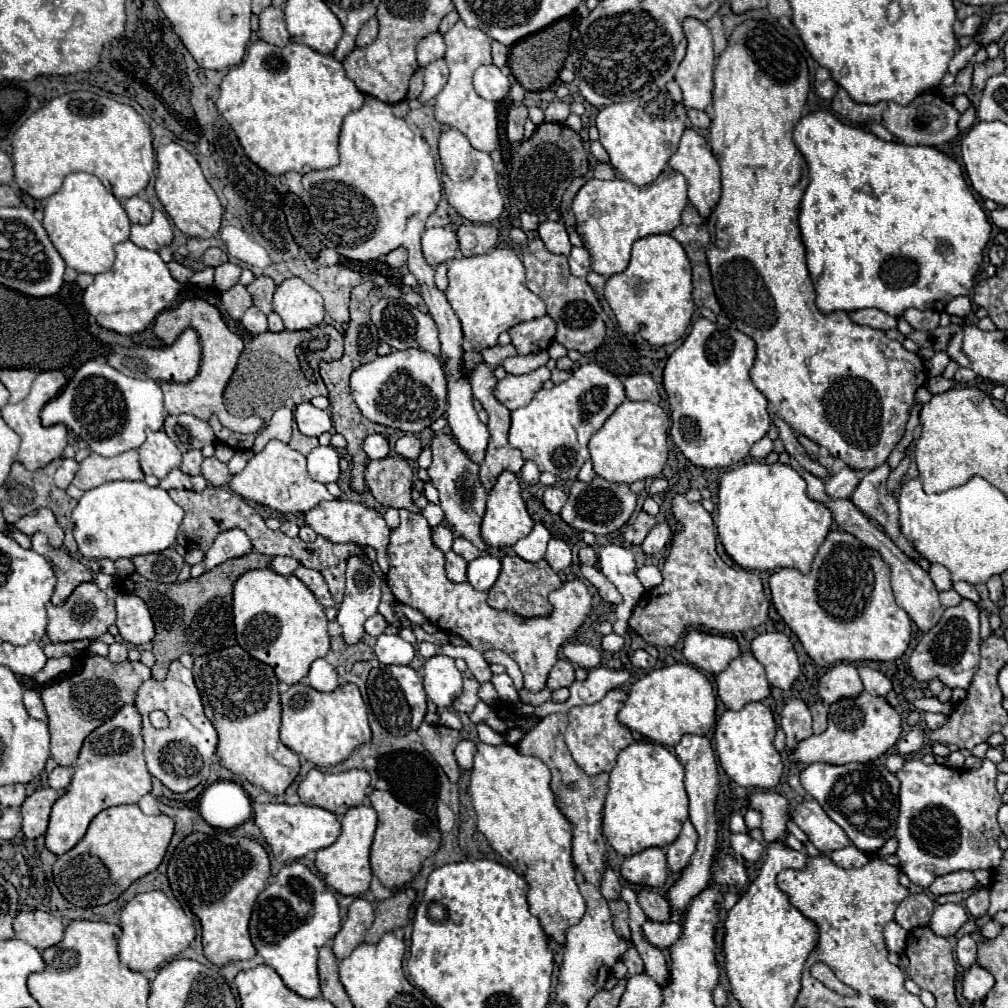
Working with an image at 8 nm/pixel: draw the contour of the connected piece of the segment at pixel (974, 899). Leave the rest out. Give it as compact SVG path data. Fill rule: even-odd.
M978 890L966 900L966 908L974 918L980 918L988 910L988 890Z

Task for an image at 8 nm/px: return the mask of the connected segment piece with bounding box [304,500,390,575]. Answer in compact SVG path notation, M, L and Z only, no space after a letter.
M328 500L328 502L320 502L318 506L314 506L312 510L308 510L304 514L304 520L308 526L312 526L316 530L316 534L328 538L330 542L354 542L358 546L372 546L378 552L377 563L382 570L382 574L387 574L389 570L389 560L386 556L386 544L388 544L388 536L390 536L390 528L386 526L384 518L380 512L376 512L370 506L358 504L358 502L346 502L346 500Z

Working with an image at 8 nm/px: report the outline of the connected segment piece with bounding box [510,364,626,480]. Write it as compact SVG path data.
M582 364L566 382L538 390L528 406L512 412L510 446L518 448L524 460L536 462L540 472L550 472L560 480L576 480L582 464L590 460L588 440L624 400L626 392L616 376L598 364Z

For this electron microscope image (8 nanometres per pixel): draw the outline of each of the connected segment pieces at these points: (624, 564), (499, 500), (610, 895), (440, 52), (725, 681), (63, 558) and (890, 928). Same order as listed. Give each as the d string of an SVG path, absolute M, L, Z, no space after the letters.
M606 544L598 552L598 568L624 596L624 602L616 606L616 622L614 622L614 632L624 636L628 630L628 618L632 614L632 608L644 594L644 586L636 578L636 558L630 548Z
M502 472L488 494L488 506L486 506L486 514L482 522L482 538L490 546L506 550L514 546L520 538L528 536L532 532L532 526L534 526L534 520L530 518L526 504L522 500L522 488L520 488L518 476L514 472Z
M608 866L606 872L602 874L602 882L600 882L600 894L606 898L606 900L616 900L620 898L620 880L618 876L614 874L614 870Z
M432 32L424 36L416 46L417 62L420 68L444 56L444 36L440 32Z
M750 652L734 658L730 666L716 676L716 690L730 710L742 710L748 702L770 696L766 670Z
M36 532L32 536L32 550L38 552L40 556L44 556L46 560L50 560L54 574L58 578L58 584L56 584L56 590L54 590L54 596L52 596L54 606L60 606L74 592L74 588L78 584L92 580L92 572L84 564L70 558L68 552L52 548L48 544L48 538L42 532Z
M898 922L886 924L886 928L884 928L884 940L887 950L900 954L904 950L904 946L906 946L906 934L908 932Z

